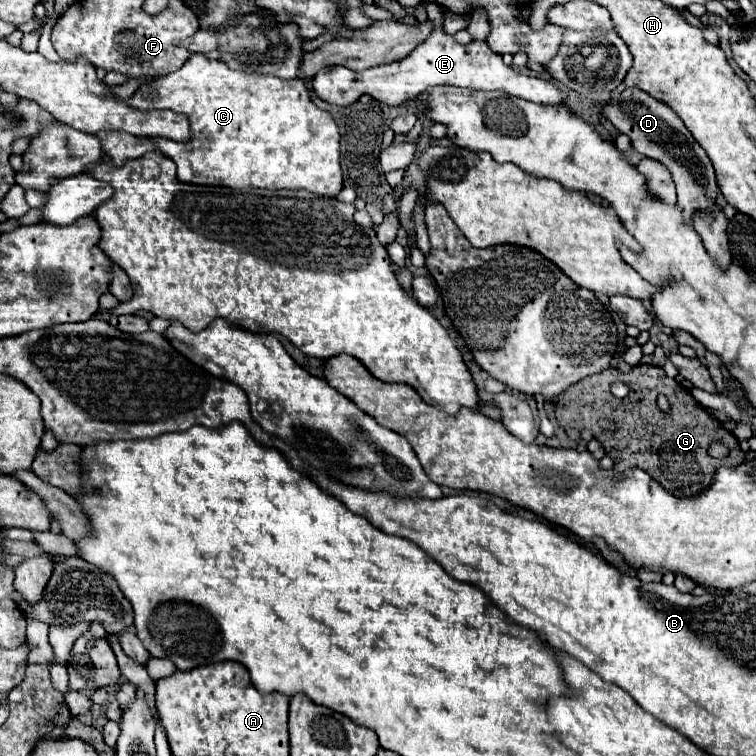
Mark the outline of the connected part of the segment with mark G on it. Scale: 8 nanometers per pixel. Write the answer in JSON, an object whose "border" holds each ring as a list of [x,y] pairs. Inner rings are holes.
{"border":[[[637,365],[629,373],[619,373],[617,369],[605,369],[597,375],[585,377],[555,399],[555,417],[565,427],[591,429],[595,439],[603,445],[605,453],[615,461],[613,471],[627,471],[629,467],[641,467],[649,471],[661,487],[673,491],[677,497],[699,495],[709,483],[721,465],[739,465],[745,459],[745,453],[739,447],[739,441],[729,433],[721,421],[717,421],[703,405],[699,405],[691,391],[687,391],[675,379],[669,379],[661,367],[655,365]],[[613,381],[623,381],[631,393],[627,399],[615,399],[609,391]],[[663,393],[669,397],[671,413],[663,415],[657,407],[657,395]],[[599,419],[613,419],[619,429],[617,433],[607,433],[599,429]],[[711,441],[723,441],[731,449],[729,457],[713,459],[707,453]]]}

